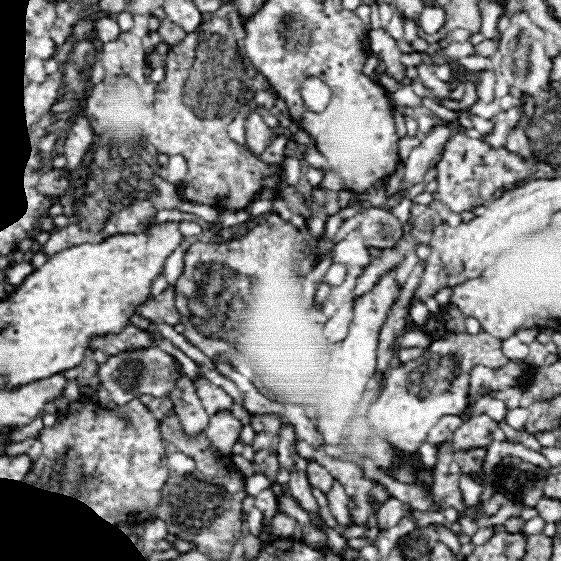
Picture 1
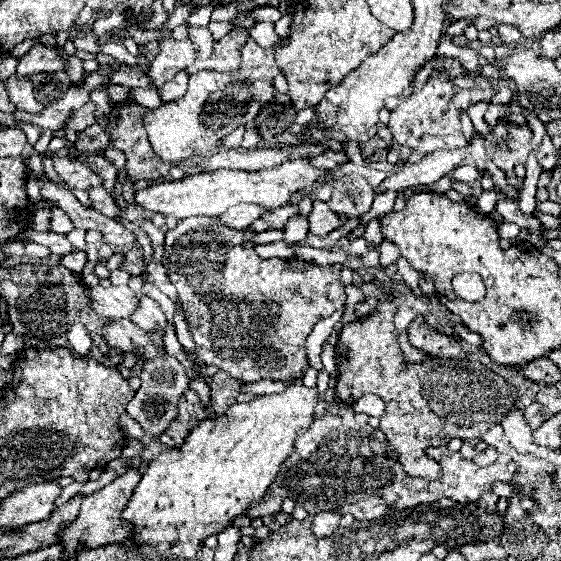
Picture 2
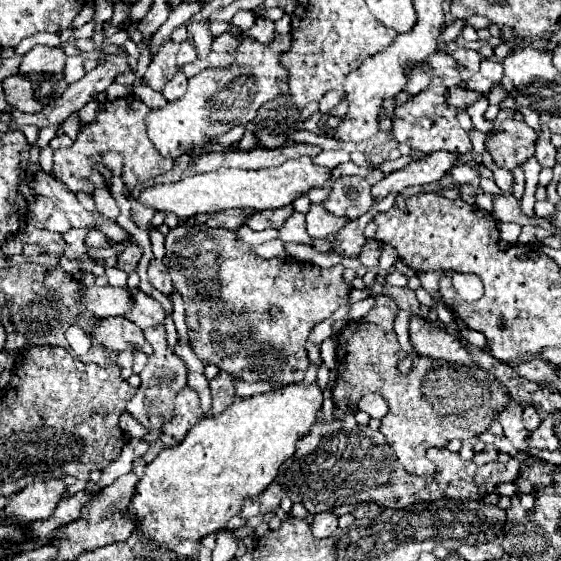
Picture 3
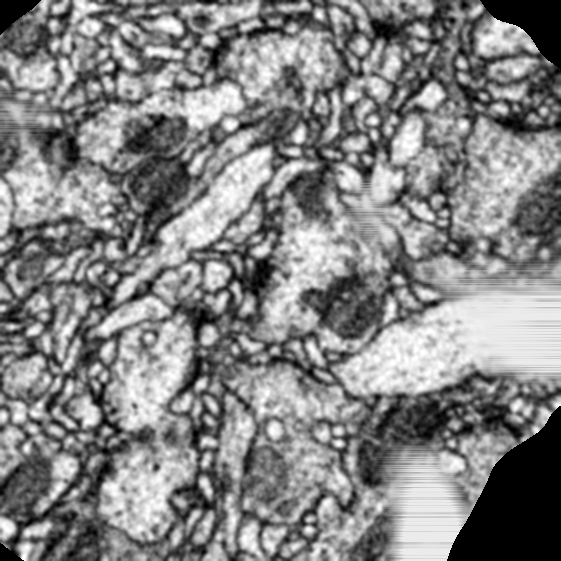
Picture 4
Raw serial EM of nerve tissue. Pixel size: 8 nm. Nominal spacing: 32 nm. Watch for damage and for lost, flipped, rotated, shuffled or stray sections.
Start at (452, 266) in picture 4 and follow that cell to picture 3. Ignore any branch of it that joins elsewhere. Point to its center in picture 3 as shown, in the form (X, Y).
(187, 412)

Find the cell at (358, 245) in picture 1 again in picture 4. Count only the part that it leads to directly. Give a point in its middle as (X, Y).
(217, 274)

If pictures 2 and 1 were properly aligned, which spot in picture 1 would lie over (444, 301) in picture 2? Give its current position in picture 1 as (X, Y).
(296, 116)

